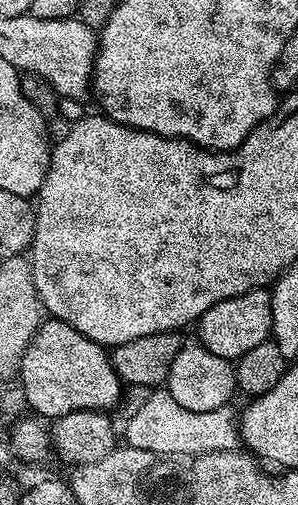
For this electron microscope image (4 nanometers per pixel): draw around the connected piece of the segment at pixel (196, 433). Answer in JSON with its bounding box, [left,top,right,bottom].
[125,387,240,454]

